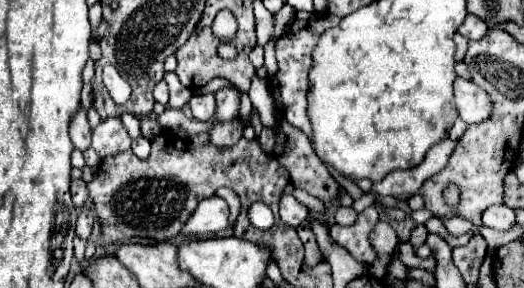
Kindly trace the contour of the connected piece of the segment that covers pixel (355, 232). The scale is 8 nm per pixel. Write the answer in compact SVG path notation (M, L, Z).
M369 206L367 210L363 210L359 214L359 218L353 226L333 224L329 230L331 230L333 240L339 242L343 248L347 248L357 262L371 266L375 260L379 260L379 254L375 252L375 248L369 242L369 232L375 228L377 222L379 222L377 208Z

